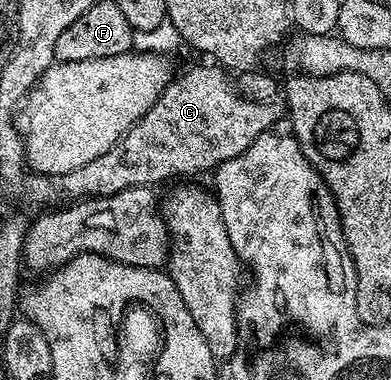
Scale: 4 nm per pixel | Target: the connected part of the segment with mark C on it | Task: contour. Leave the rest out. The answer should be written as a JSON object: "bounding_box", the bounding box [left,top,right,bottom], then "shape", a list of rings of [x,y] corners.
{"bounding_box":[23,65,283,208],"shape":[[[220,65],[189,66],[169,81],[167,88],[151,104],[151,108],[128,132],[117,141],[103,156],[62,174],[30,173],[23,183],[25,198],[37,208],[56,208],[70,202],[80,202],[82,198],[110,198],[136,186],[156,187],[164,178],[173,178],[176,174],[201,174],[204,170],[216,171],[222,162],[231,160],[236,154],[247,152],[260,134],[272,131],[273,126],[283,118],[283,110],[276,101],[267,104],[255,104],[238,95],[236,85],[230,75]]]}

